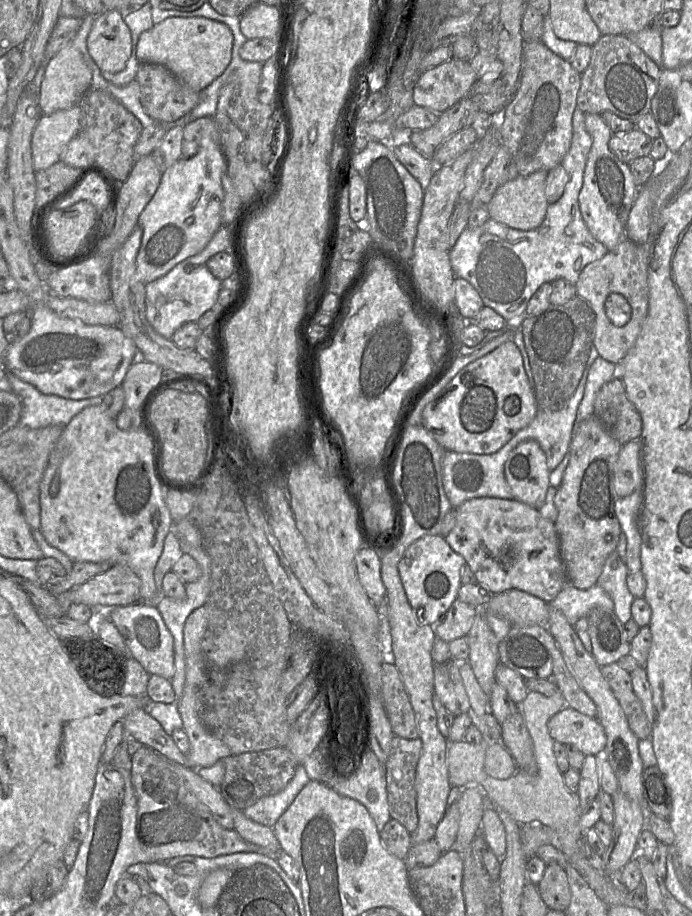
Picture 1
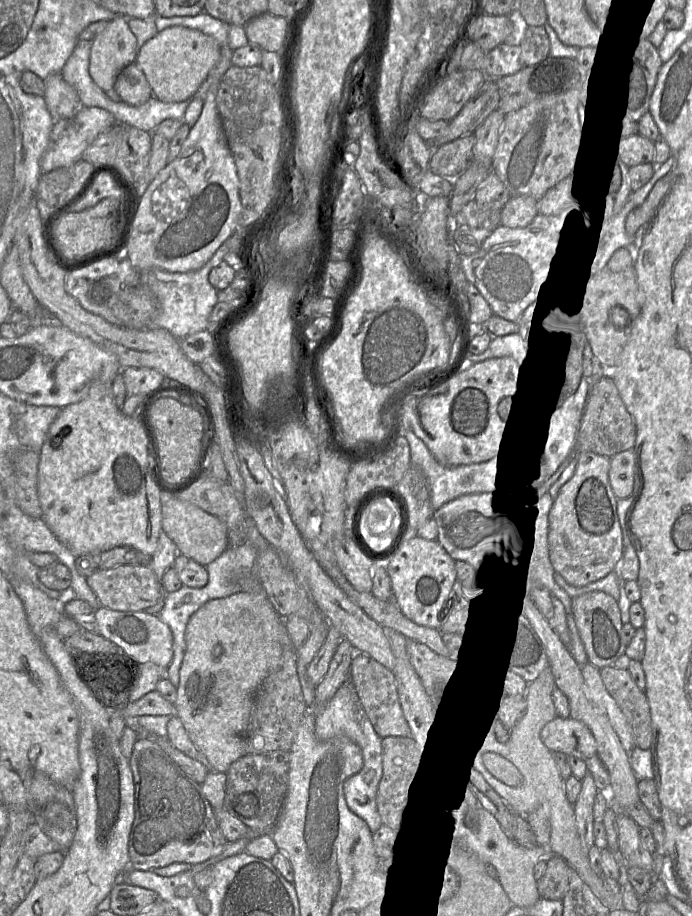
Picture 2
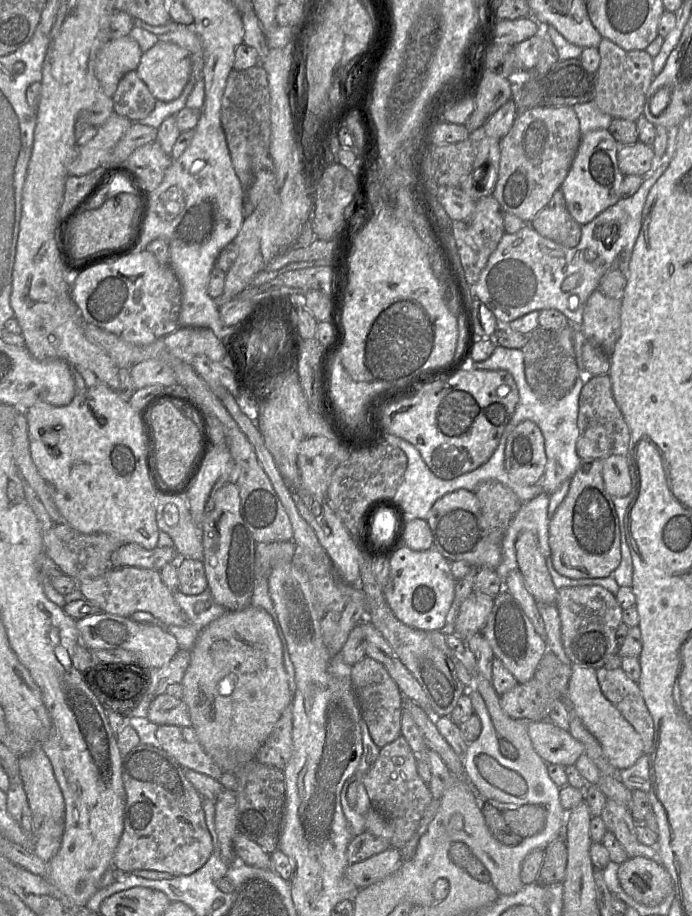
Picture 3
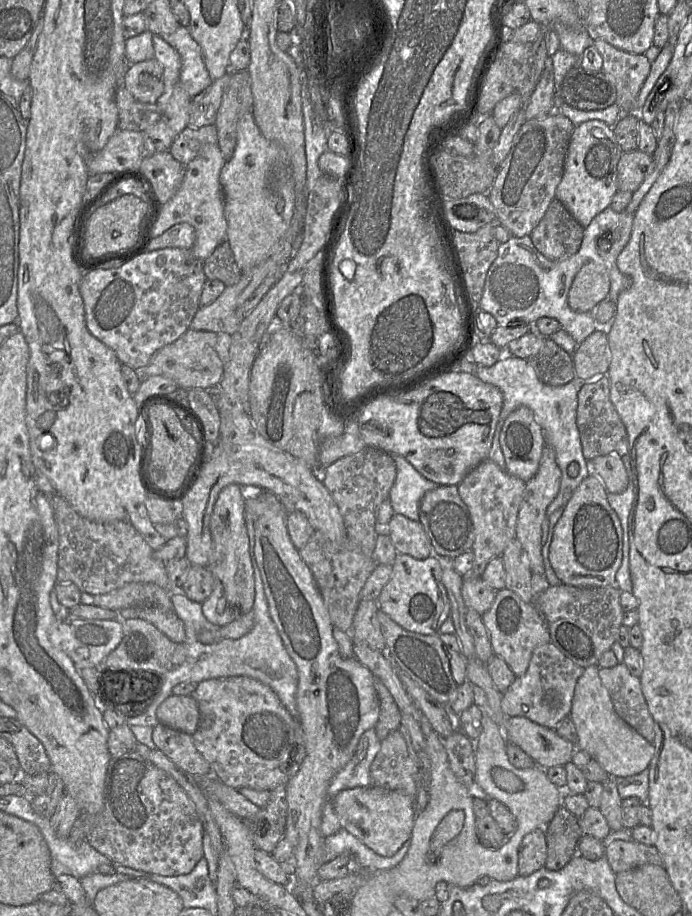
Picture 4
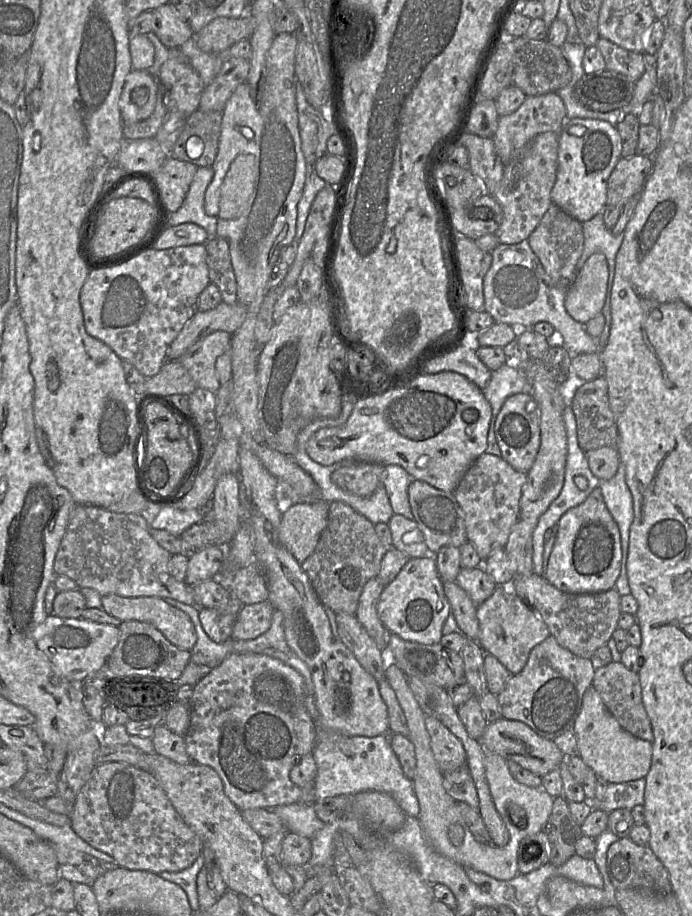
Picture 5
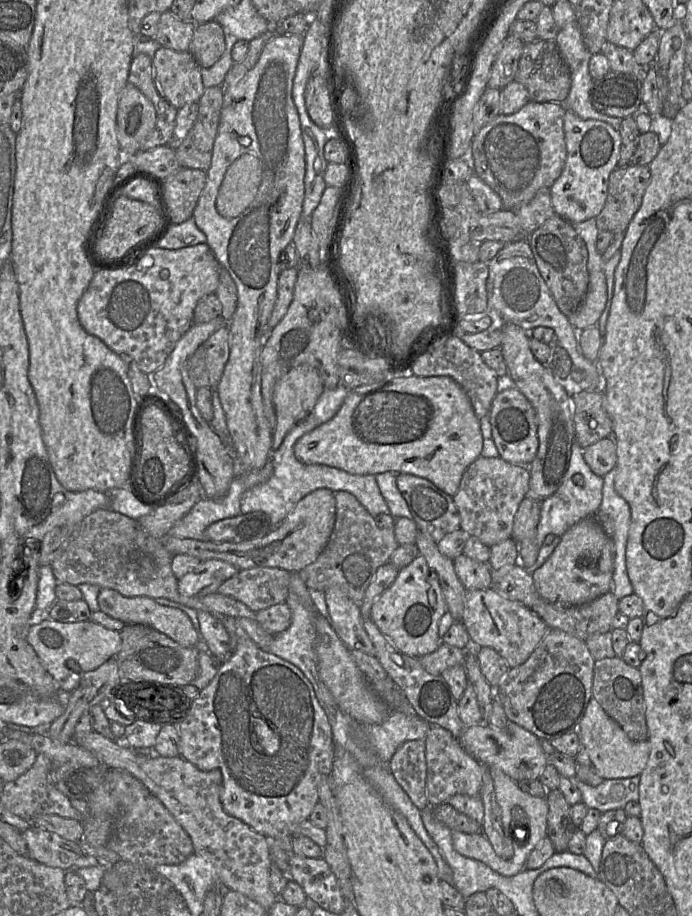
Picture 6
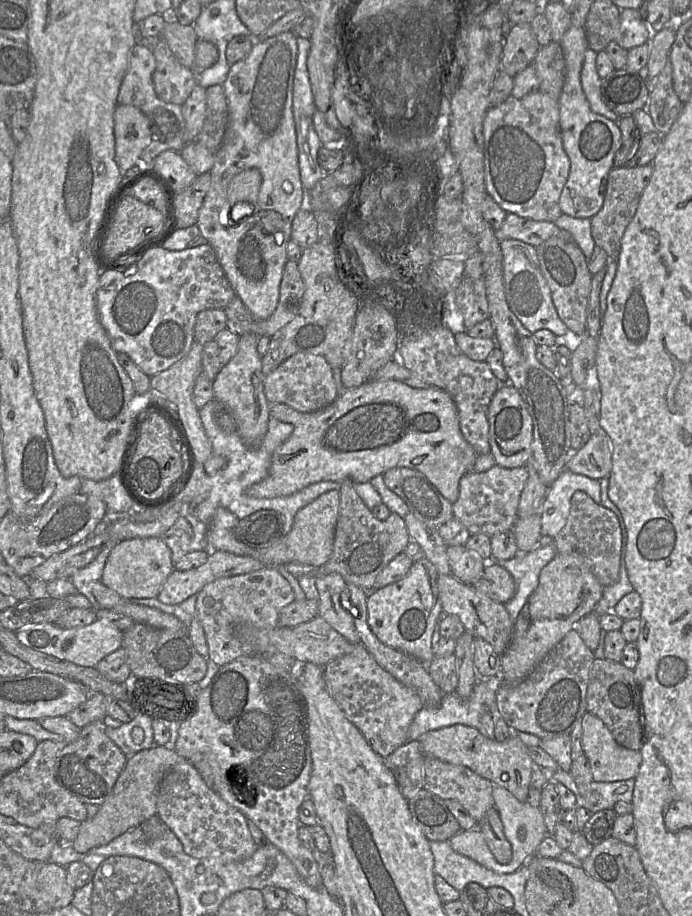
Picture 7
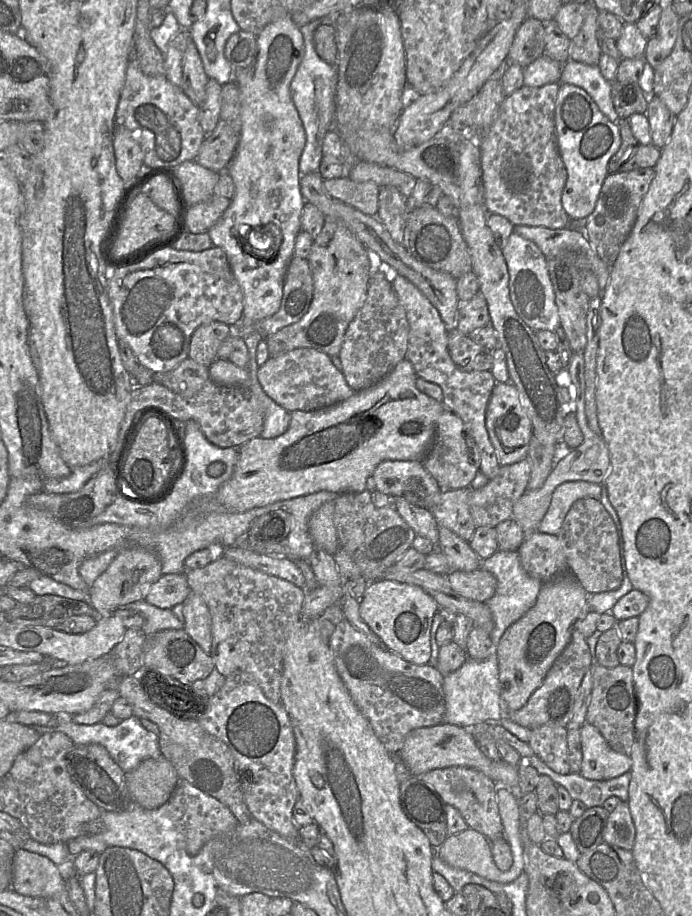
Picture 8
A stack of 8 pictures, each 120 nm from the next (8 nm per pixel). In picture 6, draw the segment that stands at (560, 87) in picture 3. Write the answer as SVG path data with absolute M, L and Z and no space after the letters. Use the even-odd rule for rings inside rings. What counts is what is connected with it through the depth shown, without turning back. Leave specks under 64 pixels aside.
M609 71L601 78L593 79L590 90L592 105L598 111L609 116L626 118L643 109L642 78L638 72L615 72Z

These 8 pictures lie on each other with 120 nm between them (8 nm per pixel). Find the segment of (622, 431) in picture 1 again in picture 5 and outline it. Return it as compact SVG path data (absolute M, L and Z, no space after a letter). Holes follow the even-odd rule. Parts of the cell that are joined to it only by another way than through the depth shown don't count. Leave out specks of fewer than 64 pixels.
M603 375L586 381L572 400L577 438L584 452L605 446L617 448L618 428L609 406L608 383Z

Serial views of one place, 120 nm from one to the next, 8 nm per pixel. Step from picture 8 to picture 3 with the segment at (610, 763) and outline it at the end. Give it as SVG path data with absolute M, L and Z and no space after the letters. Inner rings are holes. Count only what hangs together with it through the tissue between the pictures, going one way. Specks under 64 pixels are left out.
M573 666L566 700L581 719L585 727L600 742L610 763L619 771L633 766L644 755L643 741L633 726L619 710L603 695L594 668Z

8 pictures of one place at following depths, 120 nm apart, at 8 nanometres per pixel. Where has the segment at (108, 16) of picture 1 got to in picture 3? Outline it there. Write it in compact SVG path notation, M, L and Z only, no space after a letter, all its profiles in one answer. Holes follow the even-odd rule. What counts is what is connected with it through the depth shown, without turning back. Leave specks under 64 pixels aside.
M130 35L110 40L100 48L95 61L95 76L108 97L113 96L126 73L136 71L141 55L138 43Z

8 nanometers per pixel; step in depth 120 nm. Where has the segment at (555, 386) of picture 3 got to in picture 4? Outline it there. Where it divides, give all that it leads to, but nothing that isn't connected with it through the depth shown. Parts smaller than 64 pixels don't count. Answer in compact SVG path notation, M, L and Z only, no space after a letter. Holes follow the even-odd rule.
M545 337L541 350L526 360L545 384L562 386L576 378L572 355L550 337Z

